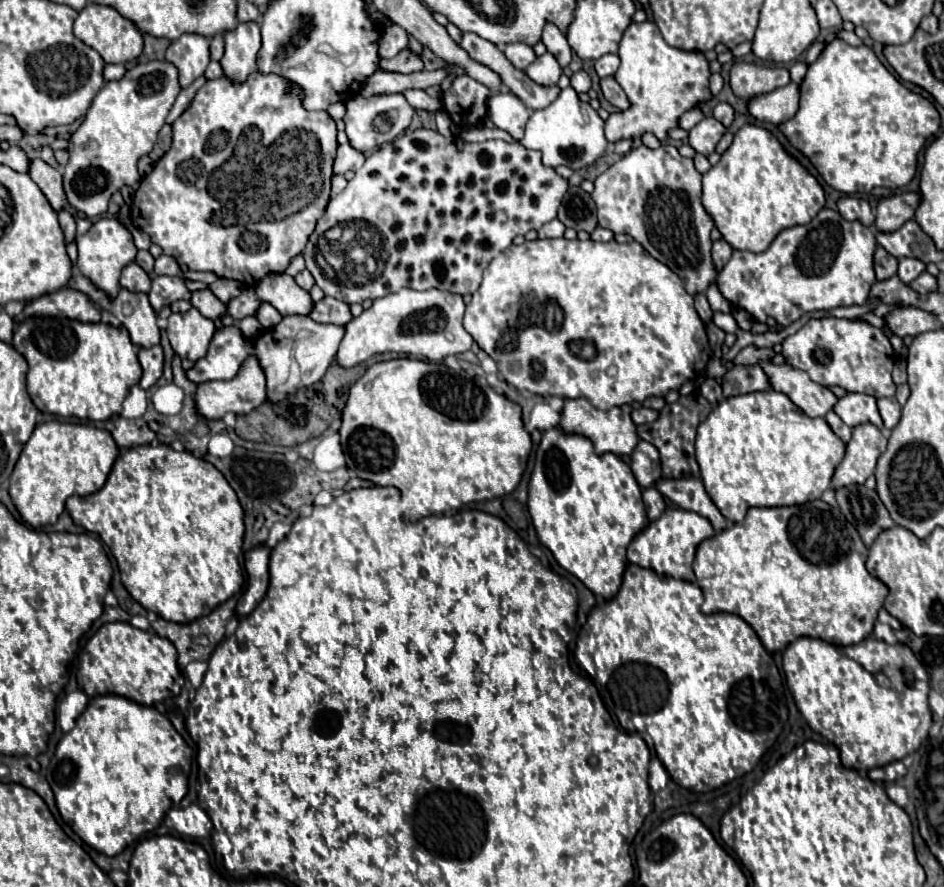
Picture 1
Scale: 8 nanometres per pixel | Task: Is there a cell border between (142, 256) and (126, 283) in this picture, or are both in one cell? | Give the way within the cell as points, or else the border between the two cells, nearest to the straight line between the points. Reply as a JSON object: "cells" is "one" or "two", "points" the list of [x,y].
{"cells":"two","points":[[135,260],[135,263],[137,263],[139,267],[142,267],[150,276],[153,277]]}

